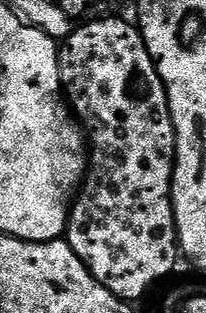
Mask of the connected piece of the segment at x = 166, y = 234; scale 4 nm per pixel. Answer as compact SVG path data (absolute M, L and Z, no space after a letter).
M92 19L82 22L69 34L68 39L60 44L57 60L67 102L87 136L87 170L69 213L67 242L79 257L79 261L88 261L90 267L94 267L97 275L100 275L109 287L113 287L114 291L119 291L121 295L139 295L145 290L146 283L152 282L157 275L164 274L169 270L170 264L179 258L179 230L173 212L173 166L179 150L177 125L173 122L173 114L169 108L169 94L165 92L157 66L153 64L151 53L145 47L144 34L136 26L133 28L125 19Z

